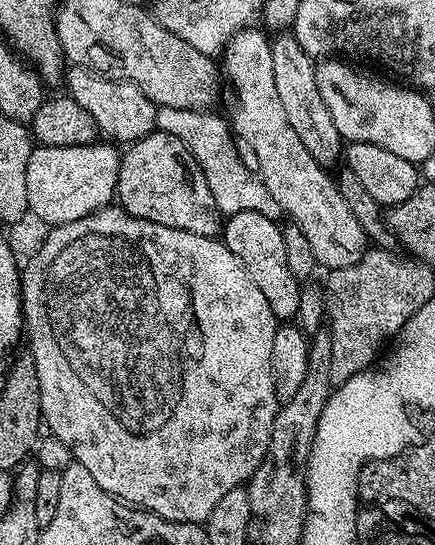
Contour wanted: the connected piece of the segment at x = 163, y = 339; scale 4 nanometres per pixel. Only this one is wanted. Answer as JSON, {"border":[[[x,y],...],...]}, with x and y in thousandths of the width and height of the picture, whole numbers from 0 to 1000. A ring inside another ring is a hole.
{"border":[[[255,374],[184,404],[122,417],[83,470],[57,483],[46,523],[55,613],[62,622],[69,618],[64,646],[83,668],[83,692],[92,695],[92,749],[103,787],[156,815],[170,846],[211,866],[211,881],[221,881],[239,903],[386,958],[464,961],[533,895],[572,886],[616,829],[625,778],[644,765],[625,668],[625,617],[634,617],[644,591],[630,582],[616,550],[607,550],[607,536],[589,528],[572,495],[520,453],[517,442],[322,404],[278,378]]]}

